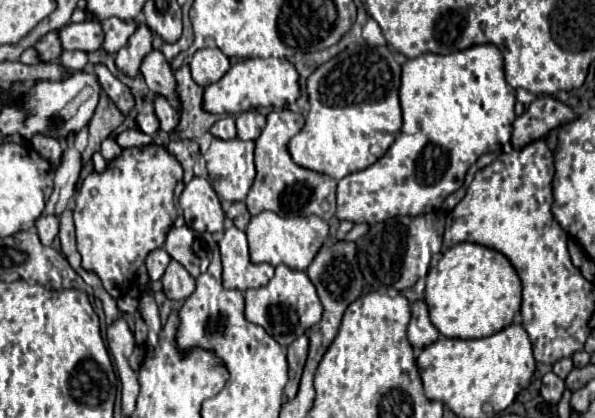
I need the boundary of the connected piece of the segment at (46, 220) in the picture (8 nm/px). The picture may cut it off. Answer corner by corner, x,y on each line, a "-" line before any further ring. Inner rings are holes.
41,216
37,222
35,222
35,228
37,228
37,234
39,234
39,240
43,246
51,246
53,238
57,236
59,232
59,222
55,216

